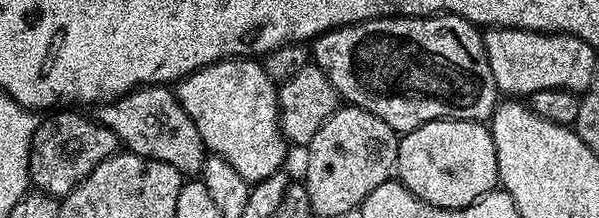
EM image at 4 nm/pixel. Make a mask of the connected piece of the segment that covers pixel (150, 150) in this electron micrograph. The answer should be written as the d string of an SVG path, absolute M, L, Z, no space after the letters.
M149 84L136 88L134 92L127 92L115 100L98 105L97 112L99 123L117 134L120 145L126 151L165 162L177 169L184 178L195 178L202 173L208 150L201 134L197 134L197 126L193 126L193 118L185 114L181 102L170 87Z

